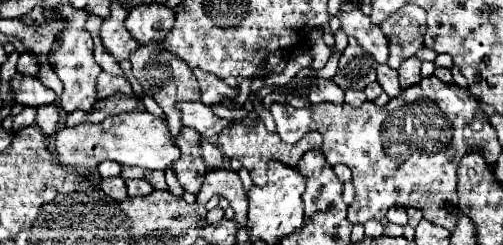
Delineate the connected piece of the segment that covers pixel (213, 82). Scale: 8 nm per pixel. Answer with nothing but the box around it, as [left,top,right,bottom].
[194,69,240,105]

